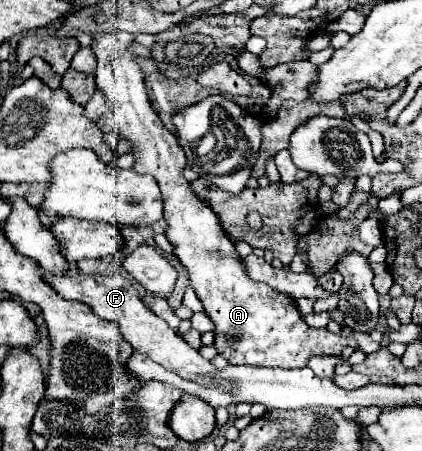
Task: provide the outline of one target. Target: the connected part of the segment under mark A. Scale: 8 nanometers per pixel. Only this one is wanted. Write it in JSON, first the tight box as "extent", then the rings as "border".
{"extent":[93,32,347,368],"border":[[[105,32],[105,34],[93,34],[93,52],[97,58],[97,68],[95,68],[95,80],[99,90],[107,96],[107,124],[111,126],[113,134],[127,138],[133,144],[133,154],[135,154],[135,166],[133,170],[139,174],[151,174],[163,194],[165,202],[165,222],[167,230],[165,236],[173,244],[173,254],[179,258],[179,262],[187,268],[189,272],[189,282],[191,288],[195,290],[197,298],[203,304],[205,314],[213,320],[215,324],[215,348],[221,356],[229,360],[229,364],[249,364],[249,366],[267,366],[267,368],[305,368],[311,356],[341,356],[343,348],[347,348],[347,340],[343,336],[337,336],[329,330],[313,330],[305,324],[303,316],[299,314],[295,300],[289,298],[283,292],[273,290],[271,286],[265,286],[263,282],[253,282],[249,274],[245,274],[245,264],[241,262],[241,256],[235,250],[235,244],[229,240],[229,236],[223,232],[217,214],[205,202],[193,194],[191,184],[185,180],[183,170],[185,170],[185,152],[181,150],[177,138],[169,134],[169,130],[163,126],[161,118],[157,118],[157,112],[153,110],[147,90],[145,90],[145,80],[143,80],[143,70],[135,60],[135,54],[131,52],[131,44],[135,38],[127,32]]]}

